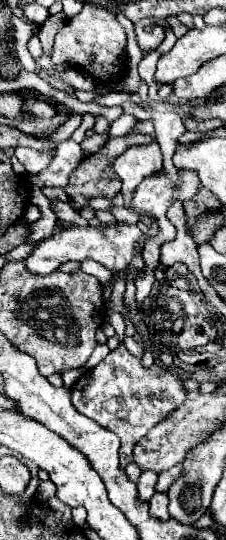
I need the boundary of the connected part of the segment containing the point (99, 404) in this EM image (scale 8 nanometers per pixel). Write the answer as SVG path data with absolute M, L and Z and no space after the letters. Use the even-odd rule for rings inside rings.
M123 344L113 350L95 370L89 370L79 378L79 382L71 388L73 406L95 420L99 426L115 432L121 438L119 453L120 467L125 468L133 462L135 444L153 428L153 424L161 422L171 410L183 404L187 390L183 388L183 380L175 376L165 366L153 364L151 368L143 368L139 358L135 358Z

